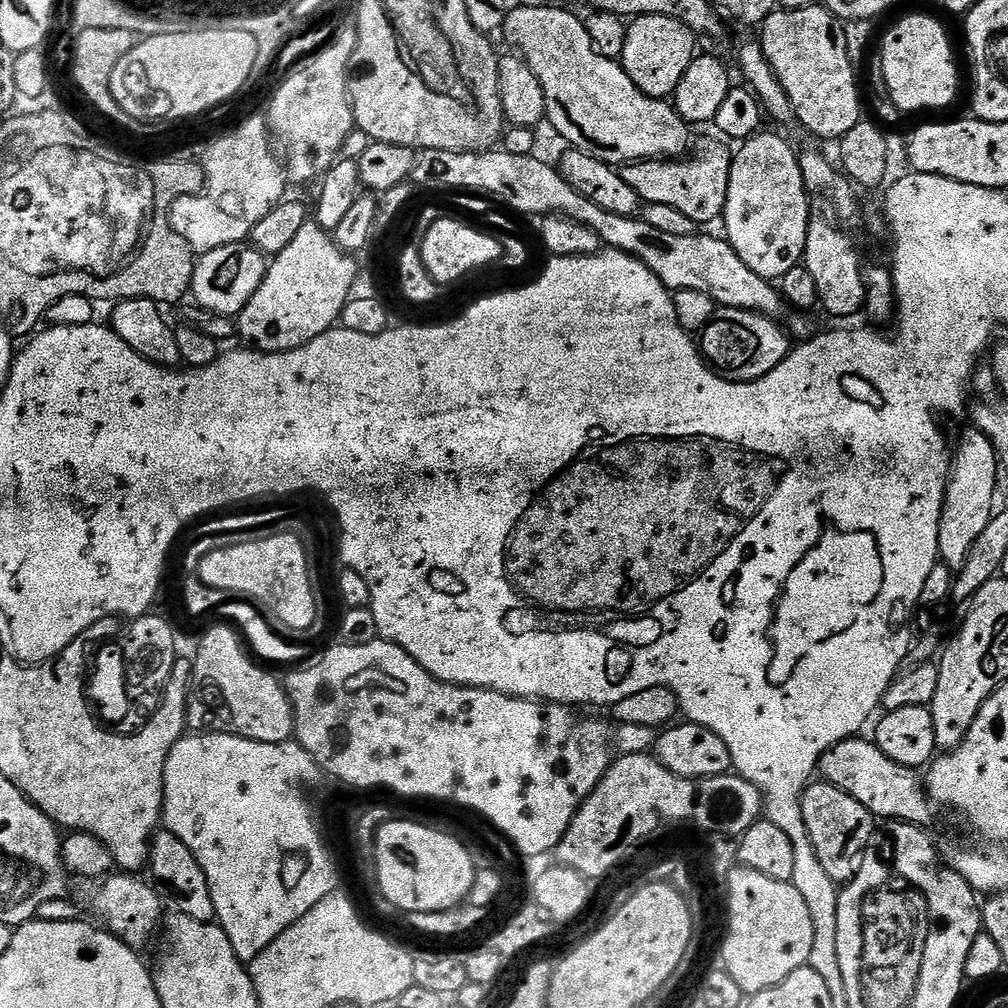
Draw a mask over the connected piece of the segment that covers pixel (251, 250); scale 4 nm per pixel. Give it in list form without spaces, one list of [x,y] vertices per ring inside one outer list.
[[[241,242],[230,246],[222,246],[218,250],[210,250],[203,253],[196,261],[196,269],[190,289],[191,299],[196,299],[193,301],[208,312],[213,312],[219,316],[239,317],[241,310],[248,305],[250,298],[254,298],[258,286],[264,281],[265,271],[266,256],[259,249],[253,247],[251,243]]]

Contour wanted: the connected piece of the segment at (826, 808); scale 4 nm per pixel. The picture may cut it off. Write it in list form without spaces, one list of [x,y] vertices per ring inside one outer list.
[[[825,780],[809,783],[801,804],[803,821],[807,824],[807,832],[811,836],[819,862],[837,884],[847,883],[855,876],[857,860],[863,855],[864,848],[875,832],[876,818],[856,798],[851,798],[841,788]]]

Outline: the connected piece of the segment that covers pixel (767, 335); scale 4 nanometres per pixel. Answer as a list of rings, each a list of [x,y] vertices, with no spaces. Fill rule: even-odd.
[[[737,308],[717,311],[716,317],[704,327],[698,347],[705,360],[715,371],[733,384],[748,384],[751,380],[770,374],[788,357],[790,336],[776,325],[777,321],[757,312]]]

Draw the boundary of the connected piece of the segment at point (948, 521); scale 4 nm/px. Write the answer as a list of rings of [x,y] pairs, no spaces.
[[[969,426],[960,436],[960,445],[954,448],[944,485],[938,546],[940,560],[946,567],[959,570],[966,562],[970,550],[974,550],[974,542],[978,542],[982,530],[986,530],[986,526],[992,521],[997,507],[996,472],[998,473],[998,457],[992,439],[979,428]]]

